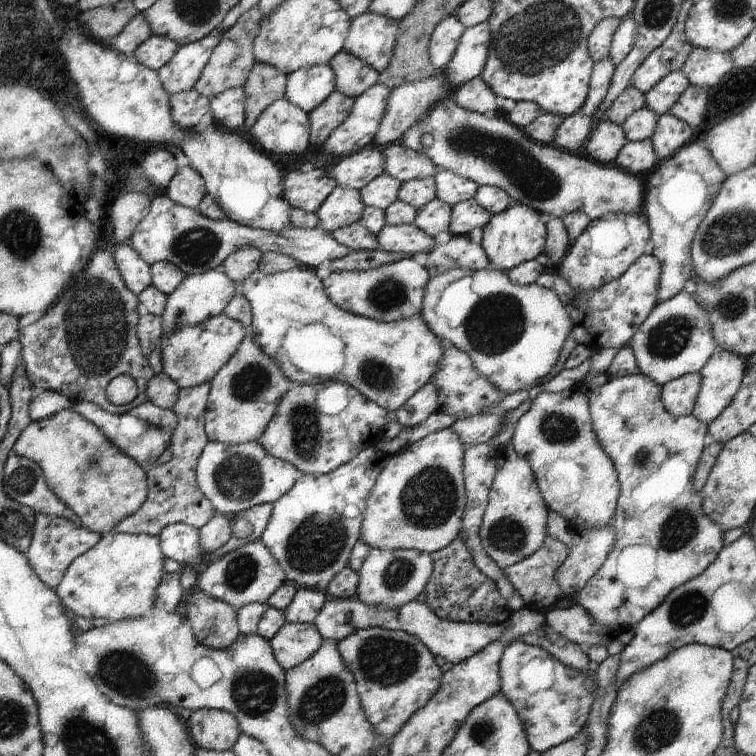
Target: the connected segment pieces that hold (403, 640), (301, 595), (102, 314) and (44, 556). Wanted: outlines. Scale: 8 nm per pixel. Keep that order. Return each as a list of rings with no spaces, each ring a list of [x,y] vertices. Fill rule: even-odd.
[[[368,627],[338,641],[336,648],[354,675],[366,720],[384,742],[392,742],[410,716],[426,706],[440,688],[445,669],[436,665],[435,654],[429,648],[407,632]]]
[[[298,587],[292,602],[284,611],[288,623],[313,623],[329,596],[314,588]]]
[[[95,250],[90,262],[82,271],[72,272],[70,284],[62,288],[62,296],[58,296],[44,315],[29,326],[19,329],[19,341],[22,347],[21,360],[25,367],[25,376],[36,391],[52,390],[63,394],[71,400],[72,404],[89,402],[113,415],[121,415],[145,403],[148,401],[145,393],[146,386],[154,372],[149,359],[142,354],[136,335],[141,313],[140,301],[124,284],[111,253],[106,250]],[[122,374],[128,374],[134,378],[139,395],[130,404],[116,406],[108,402],[105,392],[110,380]]]
[[[36,512],[34,516],[34,530],[30,546],[25,552],[26,560],[28,560],[30,568],[33,568],[38,578],[54,591],[60,584],[70,563],[90,550],[95,544],[98,544],[101,535],[84,528],[82,525],[76,526],[70,520],[60,518],[60,516],[48,516],[40,514],[40,512]]]

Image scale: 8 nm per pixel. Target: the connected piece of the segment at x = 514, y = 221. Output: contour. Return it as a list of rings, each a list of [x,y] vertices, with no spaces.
[[[516,203],[504,212],[491,215],[488,224],[483,228],[482,248],[491,262],[491,266],[500,265],[502,271],[509,271],[520,264],[536,259],[544,254],[546,244],[546,223],[540,220],[540,212]]]

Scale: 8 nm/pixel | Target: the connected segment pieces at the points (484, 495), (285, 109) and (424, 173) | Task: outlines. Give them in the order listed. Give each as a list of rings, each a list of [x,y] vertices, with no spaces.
[[[478,444],[465,449],[463,473],[467,499],[462,517],[463,527],[461,528],[461,532],[464,540],[466,540],[466,546],[470,548],[470,554],[473,556],[472,560],[474,560],[474,564],[476,564],[476,568],[496,583],[502,598],[508,602],[512,611],[517,611],[525,607],[522,597],[516,592],[514,586],[510,584],[508,578],[504,576],[502,569],[484,552],[484,548],[482,548],[480,542],[480,535],[478,534],[489,501],[490,489],[496,474],[496,458],[498,458],[499,452],[500,449],[494,448],[494,446],[490,446],[489,444]]]
[[[284,98],[258,116],[250,134],[268,154],[299,155],[312,146],[309,130],[308,113]]]
[[[397,142],[383,147],[382,156],[384,156],[384,173],[402,183],[435,177],[435,164],[427,156],[402,148]]]

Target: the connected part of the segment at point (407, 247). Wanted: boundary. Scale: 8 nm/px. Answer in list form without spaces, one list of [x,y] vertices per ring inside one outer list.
[[[385,225],[376,242],[381,251],[408,255],[428,254],[437,246],[436,239],[416,225]]]

